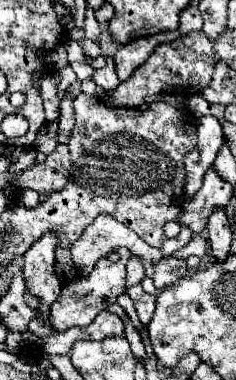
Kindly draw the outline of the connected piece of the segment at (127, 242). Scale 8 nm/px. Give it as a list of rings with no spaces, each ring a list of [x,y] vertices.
[[[99,215],[93,225],[89,225],[83,235],[71,245],[71,259],[79,271],[79,275],[89,275],[93,271],[93,257],[107,257],[111,251],[119,249],[119,247],[127,247],[131,253],[135,253],[137,257],[141,257],[145,269],[147,269],[147,277],[153,275],[153,269],[151,269],[151,263],[163,259],[163,255],[160,249],[152,247],[145,243],[133,229],[125,227],[123,223],[115,221],[113,217],[109,215]]]

